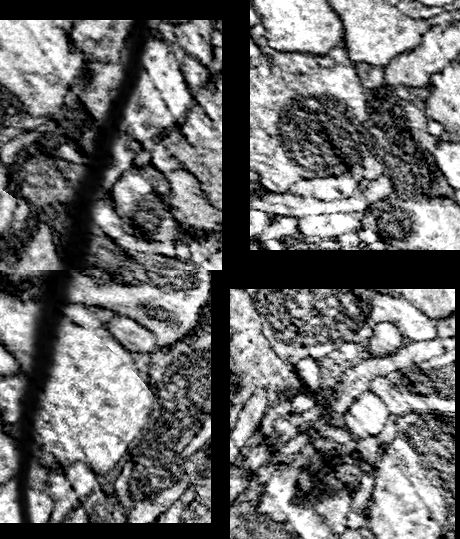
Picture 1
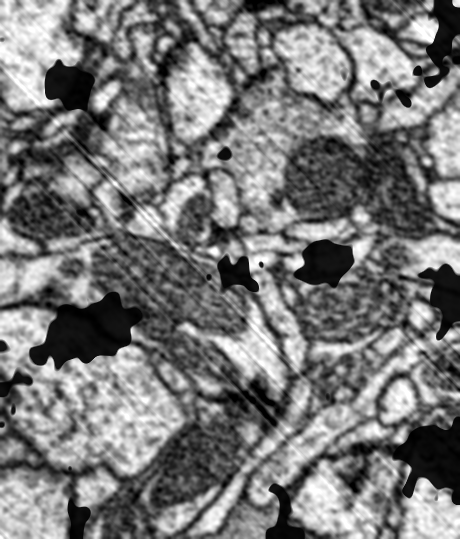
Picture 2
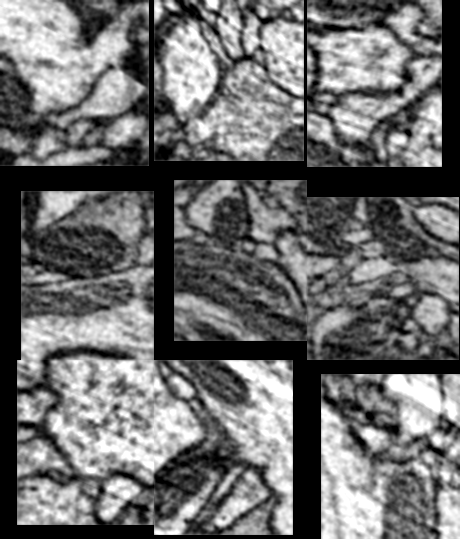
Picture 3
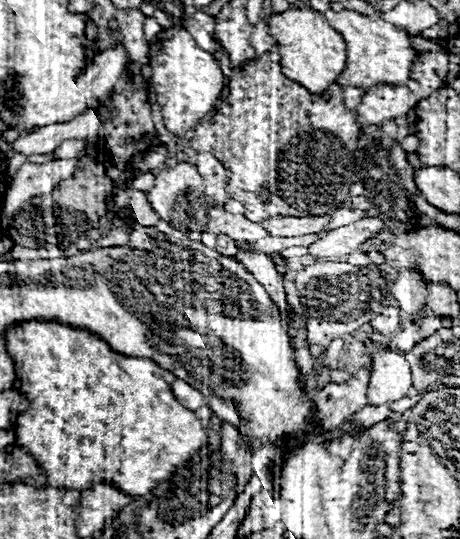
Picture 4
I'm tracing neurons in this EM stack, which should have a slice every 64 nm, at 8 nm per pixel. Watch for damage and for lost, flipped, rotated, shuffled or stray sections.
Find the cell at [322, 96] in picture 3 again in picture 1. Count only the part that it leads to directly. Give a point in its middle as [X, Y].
[371, 77]

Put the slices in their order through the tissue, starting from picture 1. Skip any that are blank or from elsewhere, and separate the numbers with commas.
1, 2, 4, 3

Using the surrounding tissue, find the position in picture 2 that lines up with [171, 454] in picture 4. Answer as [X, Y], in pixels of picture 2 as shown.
[160, 443]

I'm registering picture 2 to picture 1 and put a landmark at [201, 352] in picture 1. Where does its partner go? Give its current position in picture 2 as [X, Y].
[242, 387]

